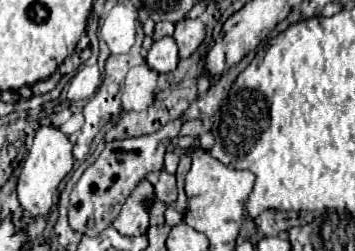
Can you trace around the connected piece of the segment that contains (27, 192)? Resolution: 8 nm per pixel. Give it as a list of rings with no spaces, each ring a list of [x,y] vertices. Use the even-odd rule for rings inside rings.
[[[41,126],[35,134],[33,146],[29,150],[29,156],[23,164],[21,176],[19,176],[19,184],[17,184],[17,194],[19,194],[19,202],[25,210],[25,214],[31,216],[45,216],[53,204],[53,196],[55,190],[59,186],[59,182],[73,170],[73,144],[69,142],[69,138],[55,126]]]

